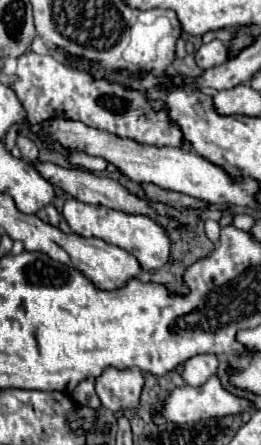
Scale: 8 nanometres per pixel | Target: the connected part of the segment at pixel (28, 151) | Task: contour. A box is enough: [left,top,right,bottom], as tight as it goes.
[17,135,37,161]

